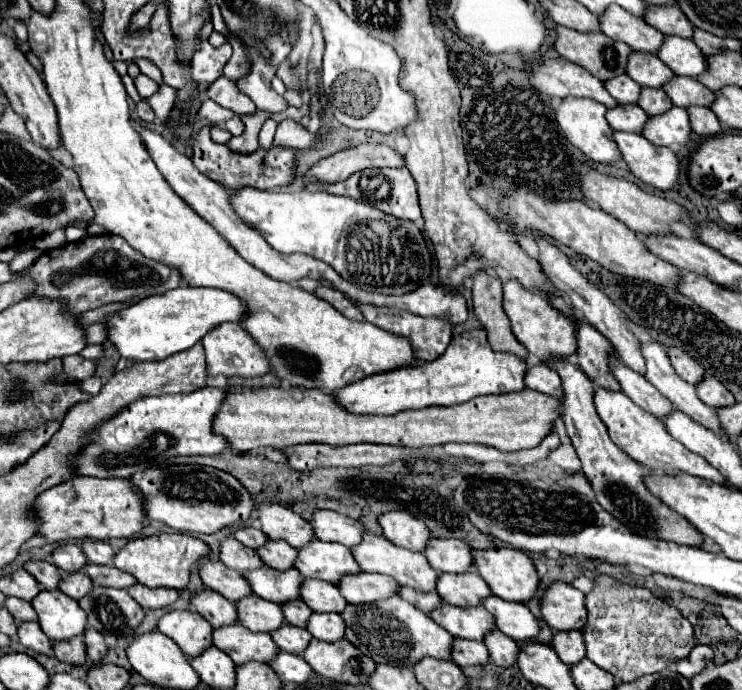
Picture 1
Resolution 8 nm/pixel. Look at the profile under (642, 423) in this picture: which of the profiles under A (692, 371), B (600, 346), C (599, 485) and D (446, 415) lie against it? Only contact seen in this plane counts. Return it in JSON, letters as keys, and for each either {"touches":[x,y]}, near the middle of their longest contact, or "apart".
{"A":"apart","B":{"touches":[608,389]},"C":{"touches":[609,434]},"D":"apart"}

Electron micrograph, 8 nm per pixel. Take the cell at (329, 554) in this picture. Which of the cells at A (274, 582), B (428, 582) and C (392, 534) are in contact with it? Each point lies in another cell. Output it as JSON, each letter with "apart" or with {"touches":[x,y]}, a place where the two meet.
{"A":{"touches":[299,572]},"B":{"touches":[355,559]},"C":"apart"}

